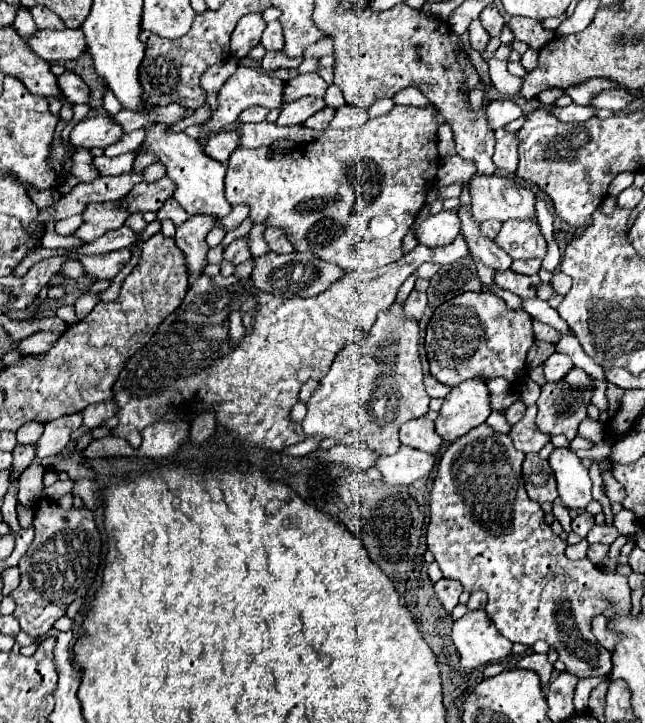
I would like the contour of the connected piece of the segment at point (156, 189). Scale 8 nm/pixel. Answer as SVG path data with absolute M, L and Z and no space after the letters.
M166 176L156 182L142 182L136 184L136 188L122 200L124 208L128 208L128 214L132 212L148 212L148 210L160 210L168 198L172 198L176 190L176 184L168 180Z

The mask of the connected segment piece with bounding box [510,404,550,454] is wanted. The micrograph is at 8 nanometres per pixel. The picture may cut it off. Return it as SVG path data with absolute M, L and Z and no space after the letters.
M536 404L528 406L526 412L524 412L524 416L522 416L522 420L516 426L512 426L512 432L510 432L510 436L514 440L514 446L518 450L526 452L526 454L528 452L540 452L550 442L550 436L544 434L544 432L540 432L536 428L536 424L534 424L536 412L538 412Z

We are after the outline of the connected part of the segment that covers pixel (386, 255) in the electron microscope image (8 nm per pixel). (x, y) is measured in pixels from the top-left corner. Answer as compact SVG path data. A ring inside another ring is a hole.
M396 106L392 112L388 112L386 116L380 118L370 118L366 122L366 126L362 128L350 128L350 130L334 130L328 128L322 132L322 136L318 140L312 140L308 144L300 144L298 148L294 148L290 154L282 156L276 154L272 148L236 148L236 152L232 152L230 160L228 160L228 172L226 172L226 198L228 202L234 206L238 202L246 202L250 206L250 218L256 222L262 222L264 226L278 226L284 230L284 234L288 236L290 244L294 246L294 250L304 252L310 250L316 256L320 256L322 260L328 260L340 268L344 268L344 272L352 272L352 270L376 270L380 266L392 264L396 260L400 260L402 252L402 238L408 232L408 228L412 226L416 214L420 212L420 208L424 206L426 200L426 192L428 192L428 180L436 178L438 166L440 166L440 154L436 148L436 118L434 118L434 106L430 108L416 108L416 106Z

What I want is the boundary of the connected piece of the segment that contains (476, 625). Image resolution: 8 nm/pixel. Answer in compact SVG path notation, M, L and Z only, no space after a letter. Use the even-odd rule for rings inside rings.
M468 610L456 620L452 640L460 652L460 664L470 670L498 662L512 652L512 644L506 642L494 624L488 624L484 610Z

